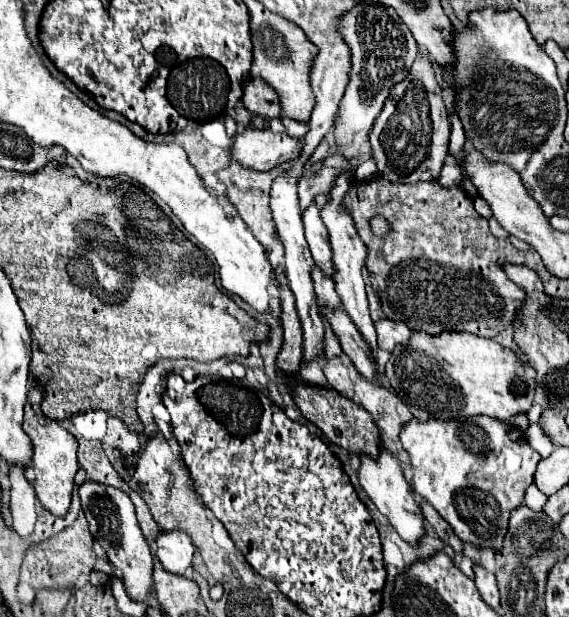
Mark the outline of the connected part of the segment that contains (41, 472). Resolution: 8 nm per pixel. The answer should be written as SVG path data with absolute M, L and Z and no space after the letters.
M34 385L32 393L28 397L28 403L26 403L26 413L24 413L24 431L34 445L34 459L32 459L32 465L26 469L26 479L34 487L36 497L40 499L42 505L52 515L64 517L70 509L74 477L78 471L78 457L76 457L78 441L70 431L66 431L64 427L60 427L52 419L48 419L40 411L40 403L42 403L42 389L38 385Z

